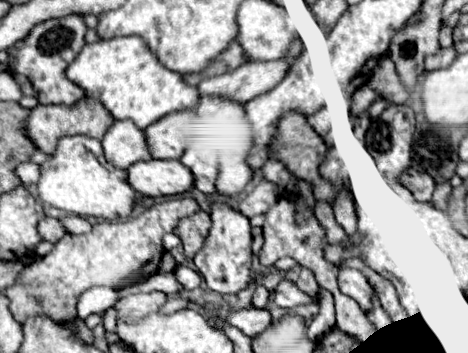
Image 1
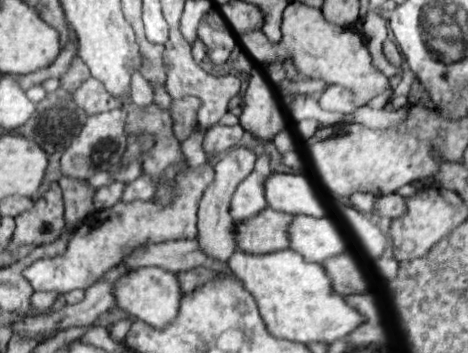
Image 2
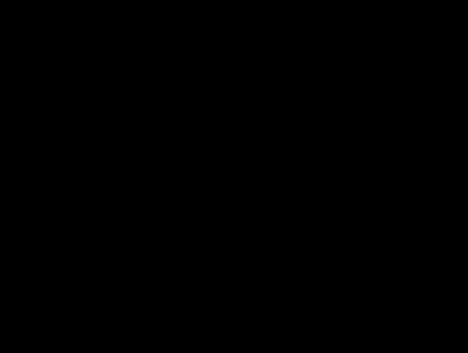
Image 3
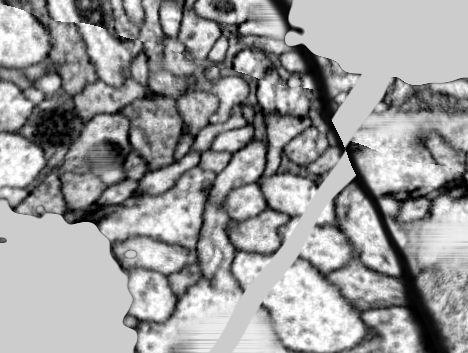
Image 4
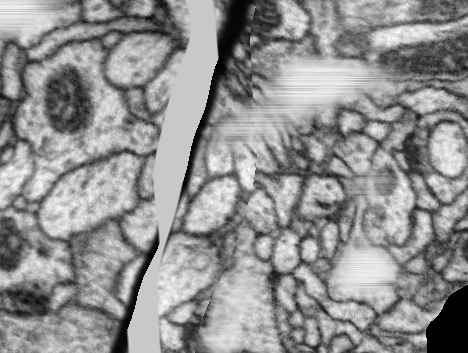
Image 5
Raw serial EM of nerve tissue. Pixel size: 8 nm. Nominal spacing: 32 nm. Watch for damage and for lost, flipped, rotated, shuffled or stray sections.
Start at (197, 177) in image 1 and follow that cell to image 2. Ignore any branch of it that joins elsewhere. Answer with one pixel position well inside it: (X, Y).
(249, 200)

